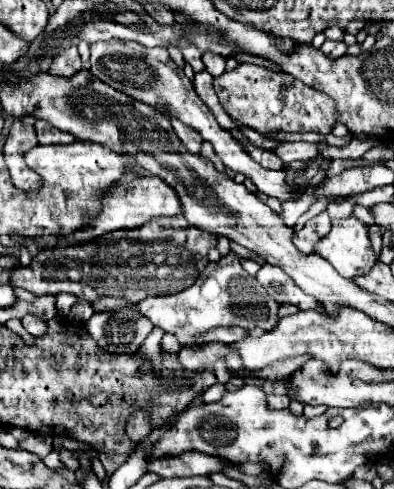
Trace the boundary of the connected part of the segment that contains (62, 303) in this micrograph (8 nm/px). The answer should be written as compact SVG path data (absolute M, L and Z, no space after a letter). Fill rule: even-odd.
M62 293L58 295L56 299L57 299L56 301L57 311L63 313L64 315L68 315L72 306L74 305L78 298L71 294Z

